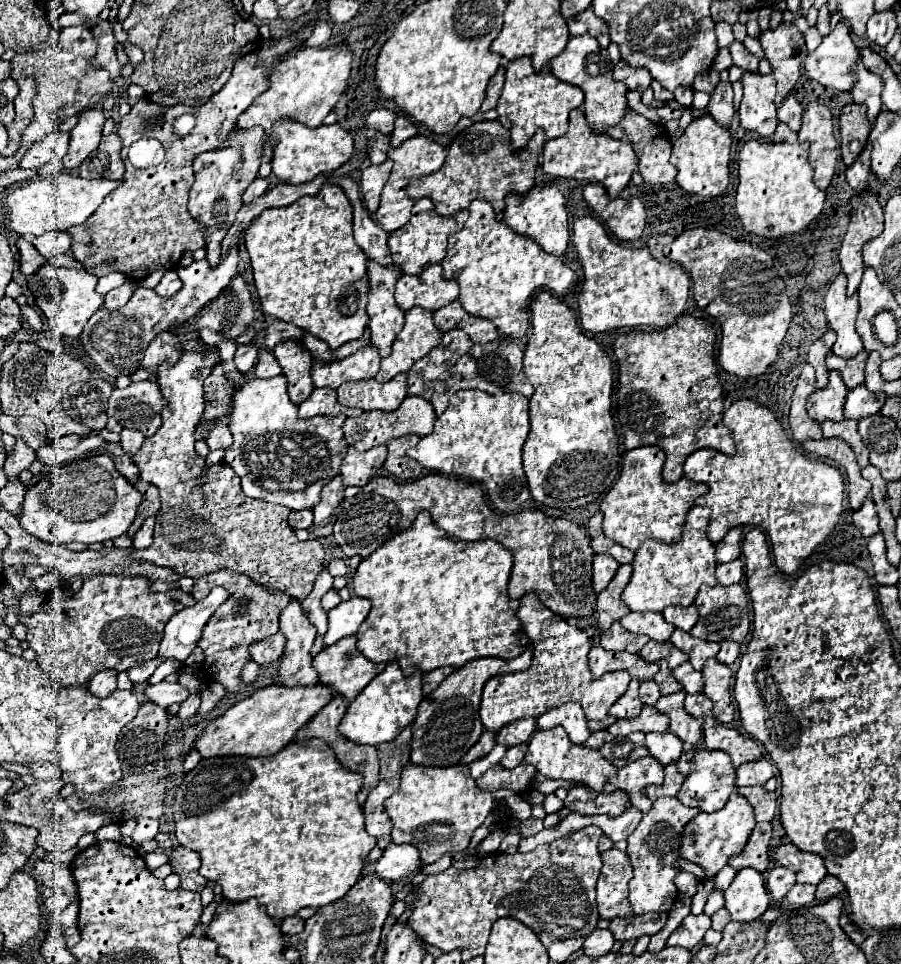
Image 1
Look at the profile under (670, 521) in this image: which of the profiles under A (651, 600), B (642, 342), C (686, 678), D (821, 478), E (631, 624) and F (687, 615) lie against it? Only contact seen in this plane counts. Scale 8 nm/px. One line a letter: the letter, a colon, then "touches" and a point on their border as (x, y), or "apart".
A: touches (666, 541)
B: touches (662, 465)
C: apart
D: touches (698, 482)
E: apart
F: apart

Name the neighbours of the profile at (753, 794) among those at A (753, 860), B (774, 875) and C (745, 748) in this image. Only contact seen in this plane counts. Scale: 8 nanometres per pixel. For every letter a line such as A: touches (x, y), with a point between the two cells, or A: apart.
A: touches (764, 821)
B: apart
C: apart

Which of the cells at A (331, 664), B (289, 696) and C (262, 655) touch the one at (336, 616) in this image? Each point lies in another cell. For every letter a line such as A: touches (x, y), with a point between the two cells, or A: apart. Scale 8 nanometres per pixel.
A: touches (339, 640)
B: apart
C: apart

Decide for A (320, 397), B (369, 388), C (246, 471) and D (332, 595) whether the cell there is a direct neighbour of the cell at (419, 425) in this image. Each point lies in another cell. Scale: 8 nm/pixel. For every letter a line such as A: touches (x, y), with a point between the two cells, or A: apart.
A: touches (355, 416)
B: touches (385, 411)
C: touches (343, 433)
D: apart

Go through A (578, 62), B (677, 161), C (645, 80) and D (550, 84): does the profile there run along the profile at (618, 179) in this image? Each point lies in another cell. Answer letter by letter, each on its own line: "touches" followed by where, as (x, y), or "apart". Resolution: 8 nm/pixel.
A: touches (588, 124)
B: apart
C: apart
D: touches (568, 124)

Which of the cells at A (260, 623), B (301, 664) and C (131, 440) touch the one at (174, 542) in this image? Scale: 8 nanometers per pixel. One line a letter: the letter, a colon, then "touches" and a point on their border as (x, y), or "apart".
A: touches (247, 577)
B: touches (296, 600)
C: touches (139, 448)

